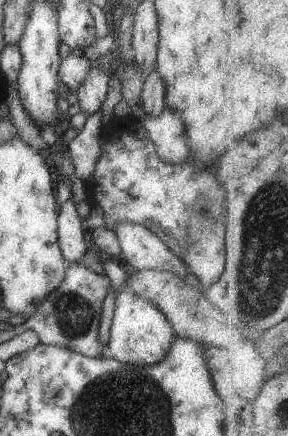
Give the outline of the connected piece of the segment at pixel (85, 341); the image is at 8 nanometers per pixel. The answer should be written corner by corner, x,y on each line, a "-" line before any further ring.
83,263
67,264
61,284
38,305
36,311
19,326
31,329
41,343
68,348
77,354
97,358
106,355
106,348
98,340
98,326
103,297
111,288
104,274
94,273

